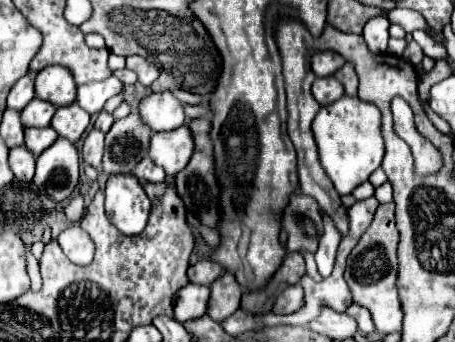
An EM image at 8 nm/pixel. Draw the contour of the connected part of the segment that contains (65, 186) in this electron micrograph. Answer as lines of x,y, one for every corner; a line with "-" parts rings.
58,138
38,156
34,184
54,202
62,202
72,196
78,184
78,166
76,146
66,138

